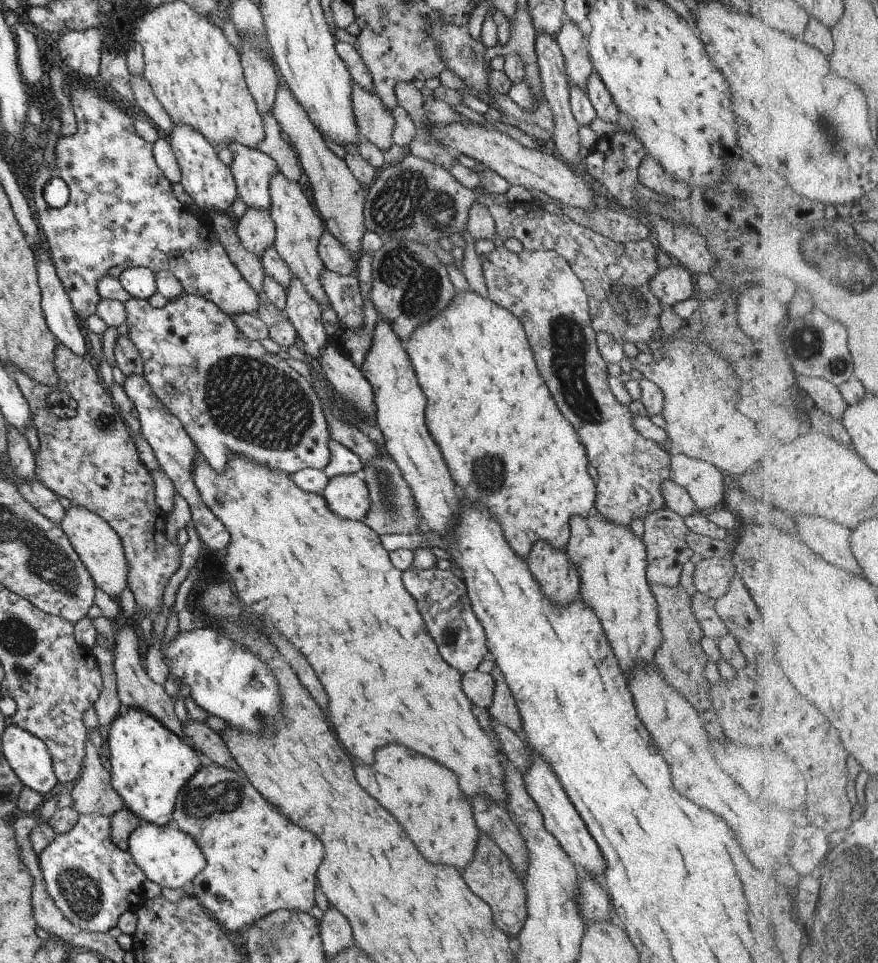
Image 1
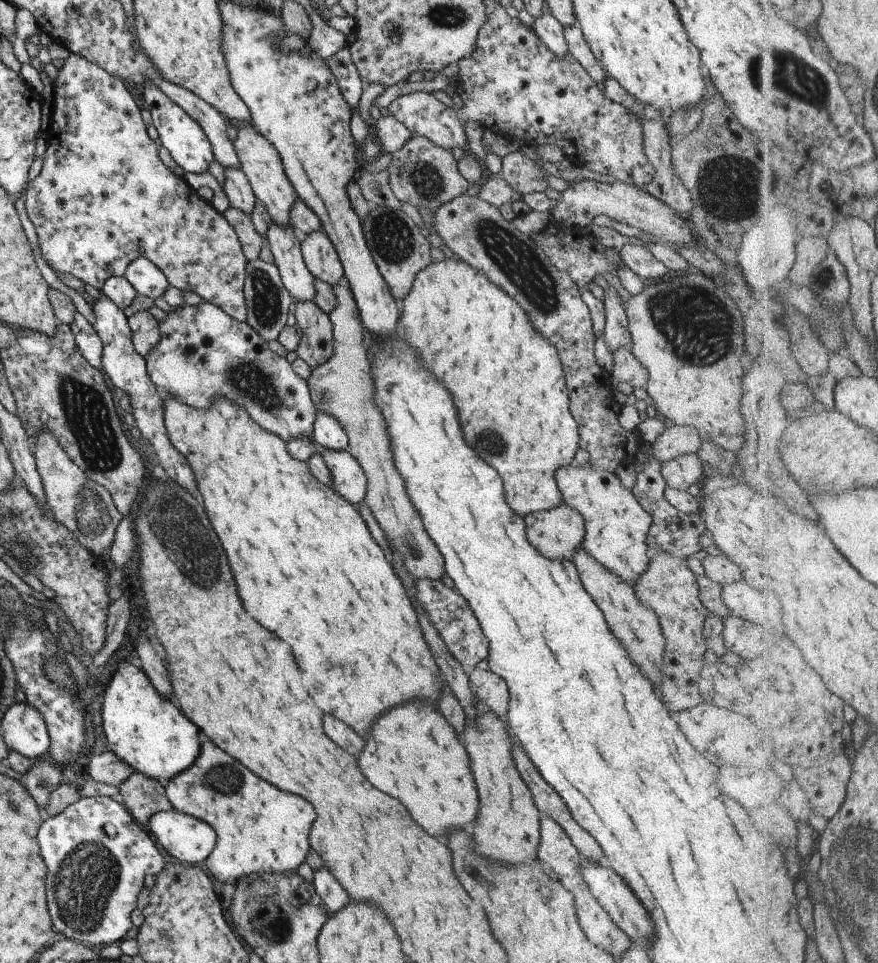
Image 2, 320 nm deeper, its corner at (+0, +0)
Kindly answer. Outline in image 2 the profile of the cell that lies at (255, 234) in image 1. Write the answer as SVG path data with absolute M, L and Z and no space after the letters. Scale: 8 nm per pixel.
M225 167L223 172L224 177L221 185L228 203L231 207L249 215L257 199L245 175L237 167Z

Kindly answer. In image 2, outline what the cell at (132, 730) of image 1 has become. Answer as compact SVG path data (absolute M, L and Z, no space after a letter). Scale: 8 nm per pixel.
M128 661L116 664L116 670L104 688L101 706L102 729L105 735L106 748L116 754L134 771L139 771L160 783L169 780L174 774L185 770L198 755L200 743L197 739L198 728L183 714L173 700L160 695L145 676L144 671Z

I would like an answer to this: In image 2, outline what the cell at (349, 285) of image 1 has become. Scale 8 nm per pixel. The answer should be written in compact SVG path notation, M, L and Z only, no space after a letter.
M314 230L301 239L300 253L304 265L315 279L334 287L343 281L339 257L323 230Z

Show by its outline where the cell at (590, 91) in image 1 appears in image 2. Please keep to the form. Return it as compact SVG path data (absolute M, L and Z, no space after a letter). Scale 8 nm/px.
M573 22L571 25L562 27L562 33L566 47L568 48L567 52L573 55L573 58L579 62L583 70L600 86L602 80L607 77L606 72L593 56L591 49L583 38L580 28Z

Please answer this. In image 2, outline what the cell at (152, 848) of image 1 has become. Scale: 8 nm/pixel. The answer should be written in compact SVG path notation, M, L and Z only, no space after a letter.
M173 808L155 813L148 826L169 856L189 865L204 862L216 841L215 831L206 822Z

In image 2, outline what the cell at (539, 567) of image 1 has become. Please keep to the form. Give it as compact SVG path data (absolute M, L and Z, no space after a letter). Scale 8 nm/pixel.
M563 502L547 510L531 512L525 516L525 536L527 542L545 558L565 558L571 560L571 554L581 547L584 540L583 517L573 508Z

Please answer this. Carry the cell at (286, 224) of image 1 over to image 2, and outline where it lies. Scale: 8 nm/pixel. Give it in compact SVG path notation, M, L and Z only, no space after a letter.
M235 123L234 126L238 129L232 145L238 158L239 169L248 180L255 198L265 207L273 223L289 225L289 211L297 196L285 176L279 153L250 123Z

